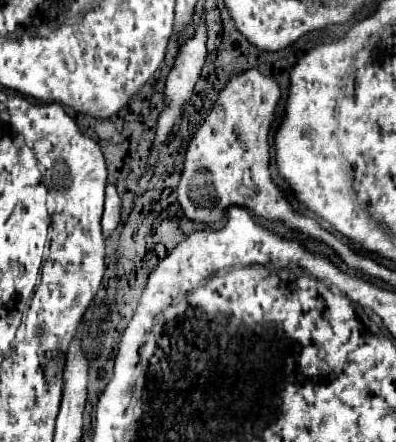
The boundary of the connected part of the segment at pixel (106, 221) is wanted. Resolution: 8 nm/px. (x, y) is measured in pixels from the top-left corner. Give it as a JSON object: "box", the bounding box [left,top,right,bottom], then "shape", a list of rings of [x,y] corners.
{"box":[102,185,122,237],"shape":[[[106,185],[106,203],[104,203],[104,215],[102,215],[102,231],[106,237],[116,229],[120,221],[120,209],[122,205],[120,205],[120,195],[116,187]]]}

